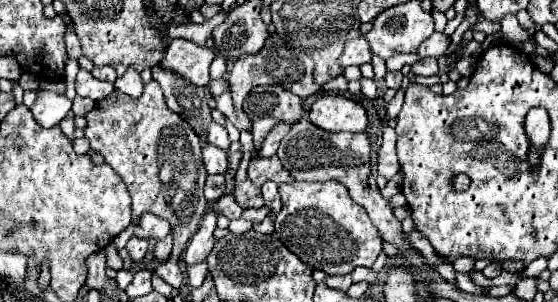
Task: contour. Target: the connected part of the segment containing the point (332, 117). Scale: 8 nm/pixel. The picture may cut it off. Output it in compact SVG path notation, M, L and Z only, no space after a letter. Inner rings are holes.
M320 94L308 118L328 132L364 132L368 128L368 114L362 102L338 94Z

